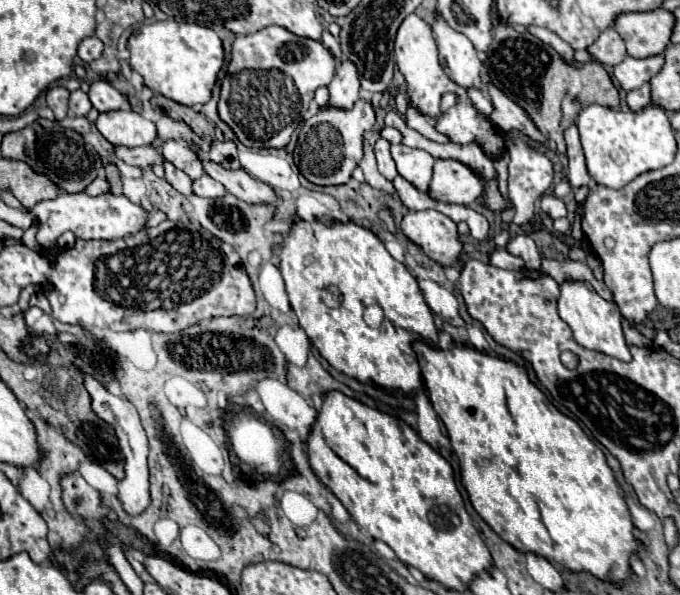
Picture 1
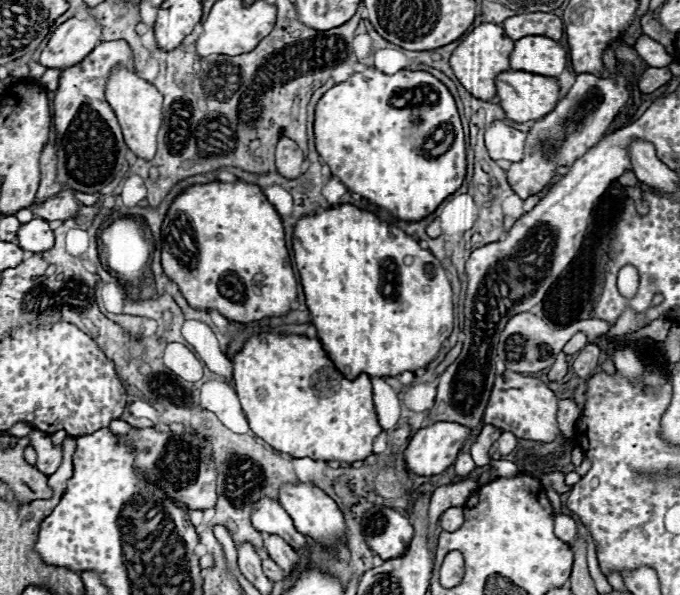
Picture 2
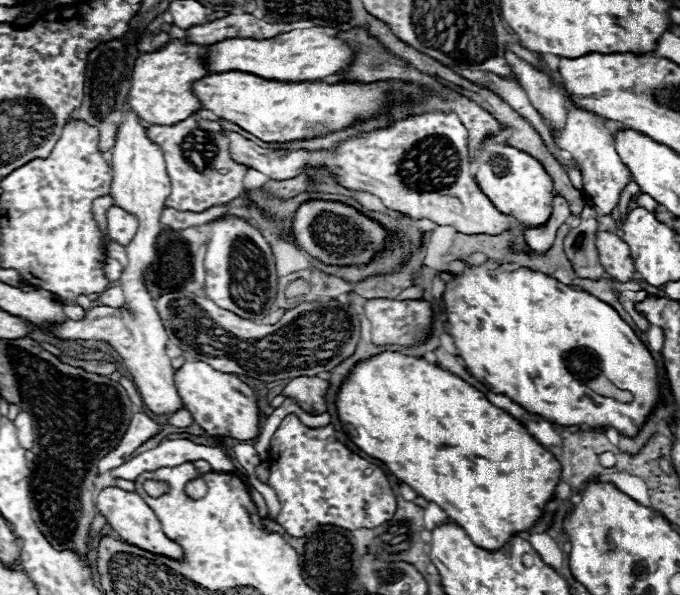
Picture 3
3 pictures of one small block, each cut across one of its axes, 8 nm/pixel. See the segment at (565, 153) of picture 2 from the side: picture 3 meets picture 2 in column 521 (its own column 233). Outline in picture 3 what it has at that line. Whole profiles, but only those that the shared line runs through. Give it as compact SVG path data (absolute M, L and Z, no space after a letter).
M196 114L172 126L148 126L148 138L164 150L164 162L172 192L166 206L182 212L202 212L244 194L246 166L234 162L228 154L228 136L214 120L200 120Z

